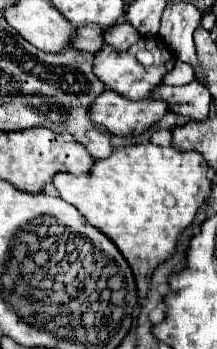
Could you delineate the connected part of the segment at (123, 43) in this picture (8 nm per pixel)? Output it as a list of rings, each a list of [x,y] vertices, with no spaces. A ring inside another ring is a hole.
[[[118,23],[118,25],[112,25],[104,31],[104,41],[120,51],[132,47],[136,41],[140,41],[140,33],[130,25],[130,23]]]

